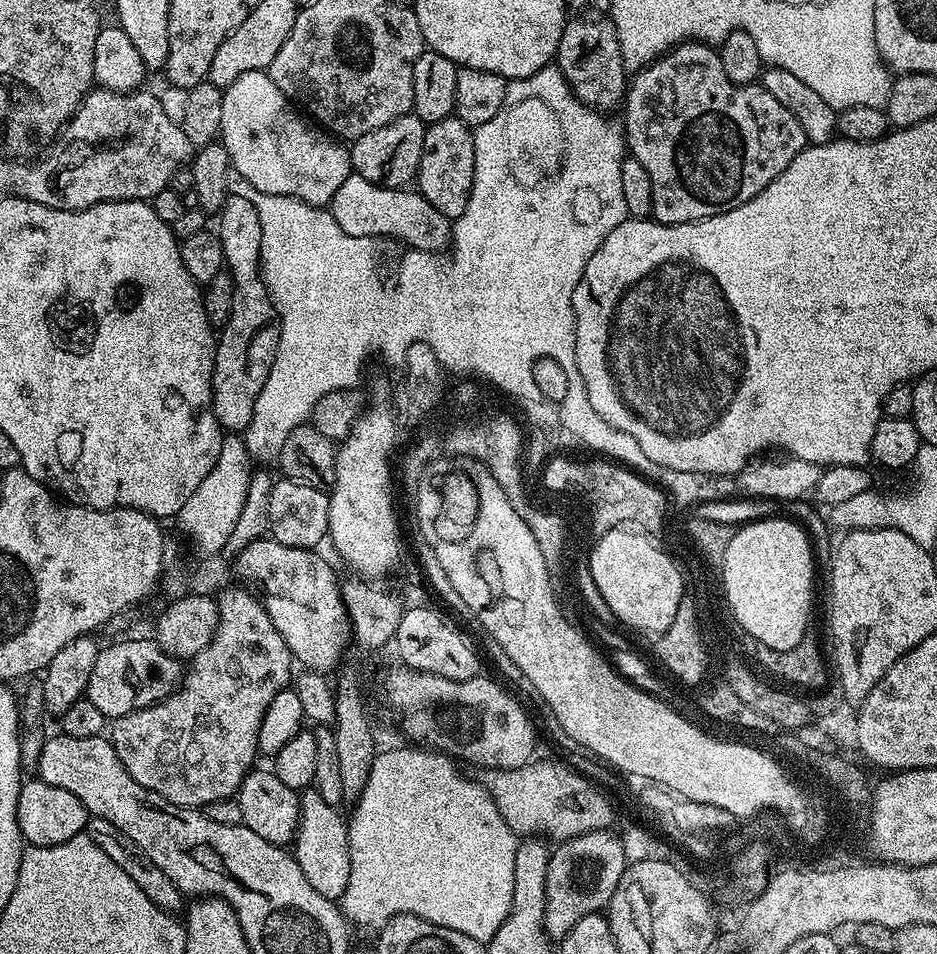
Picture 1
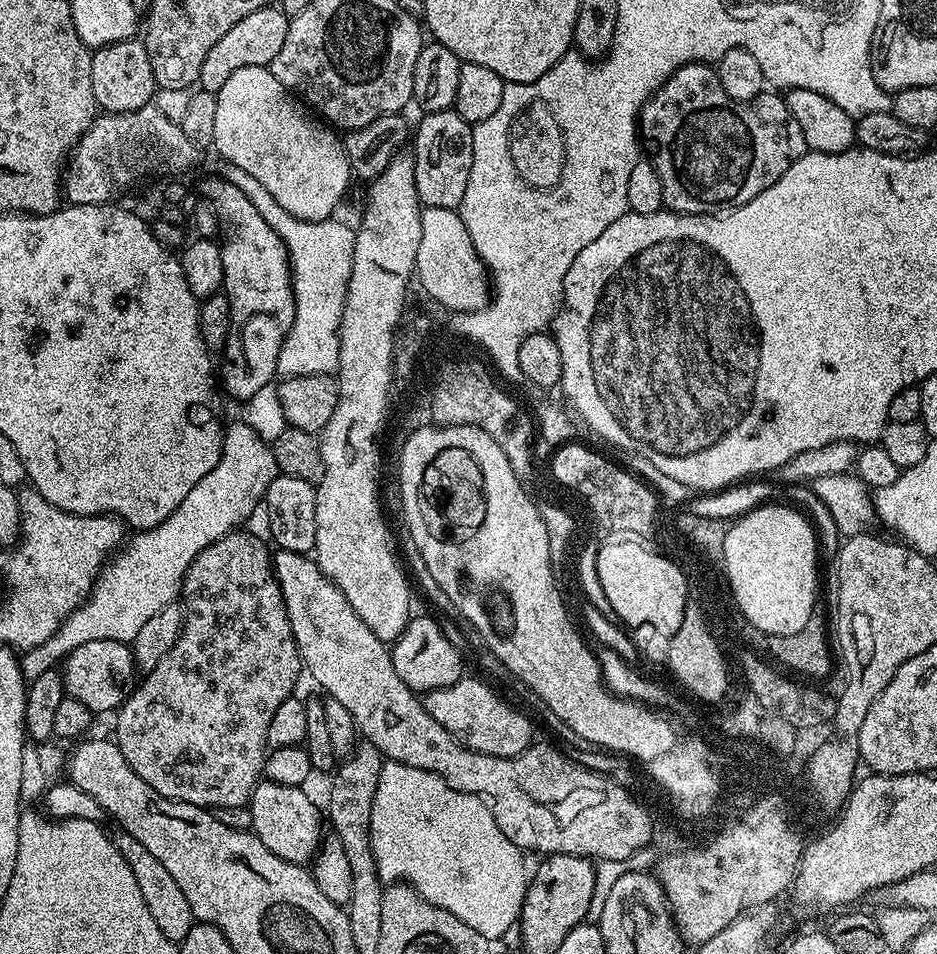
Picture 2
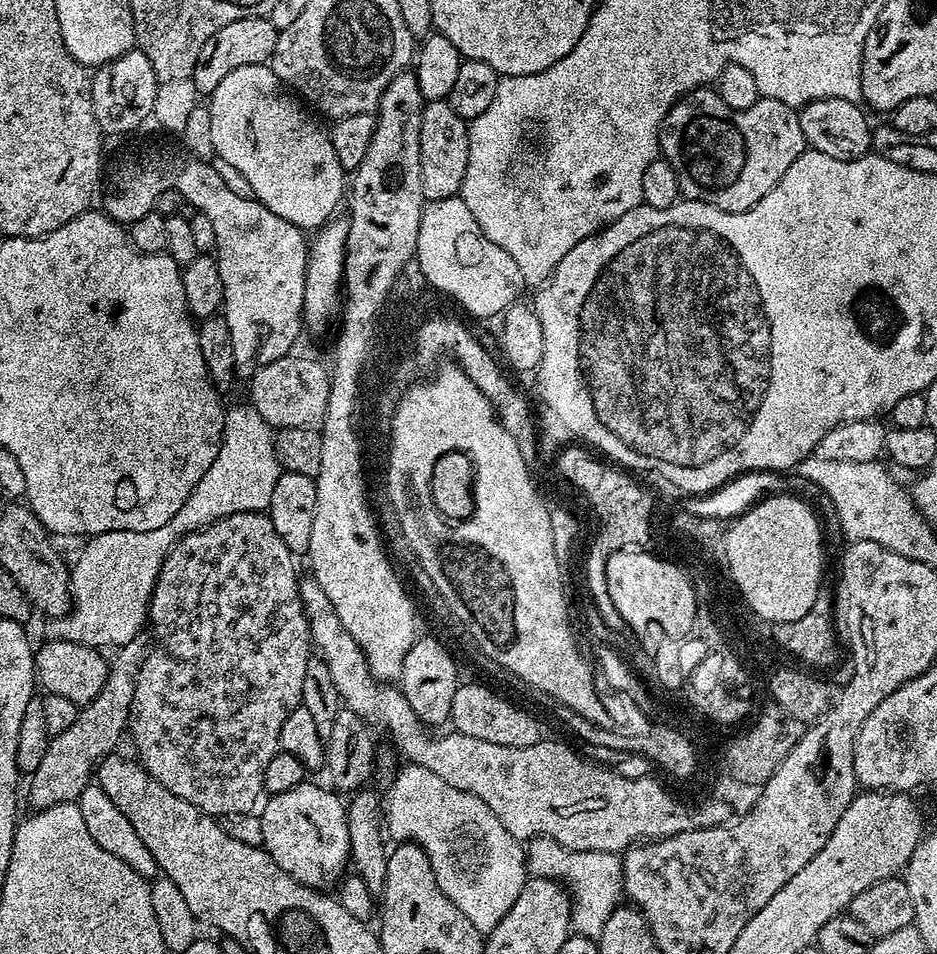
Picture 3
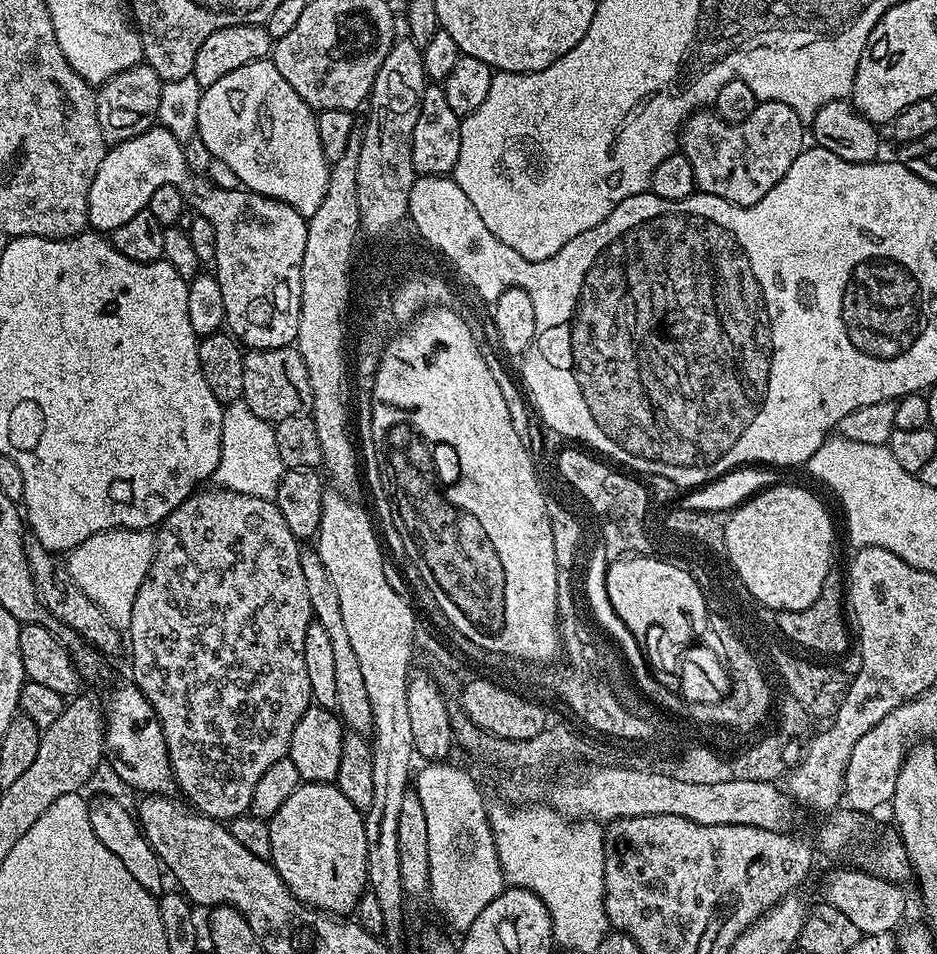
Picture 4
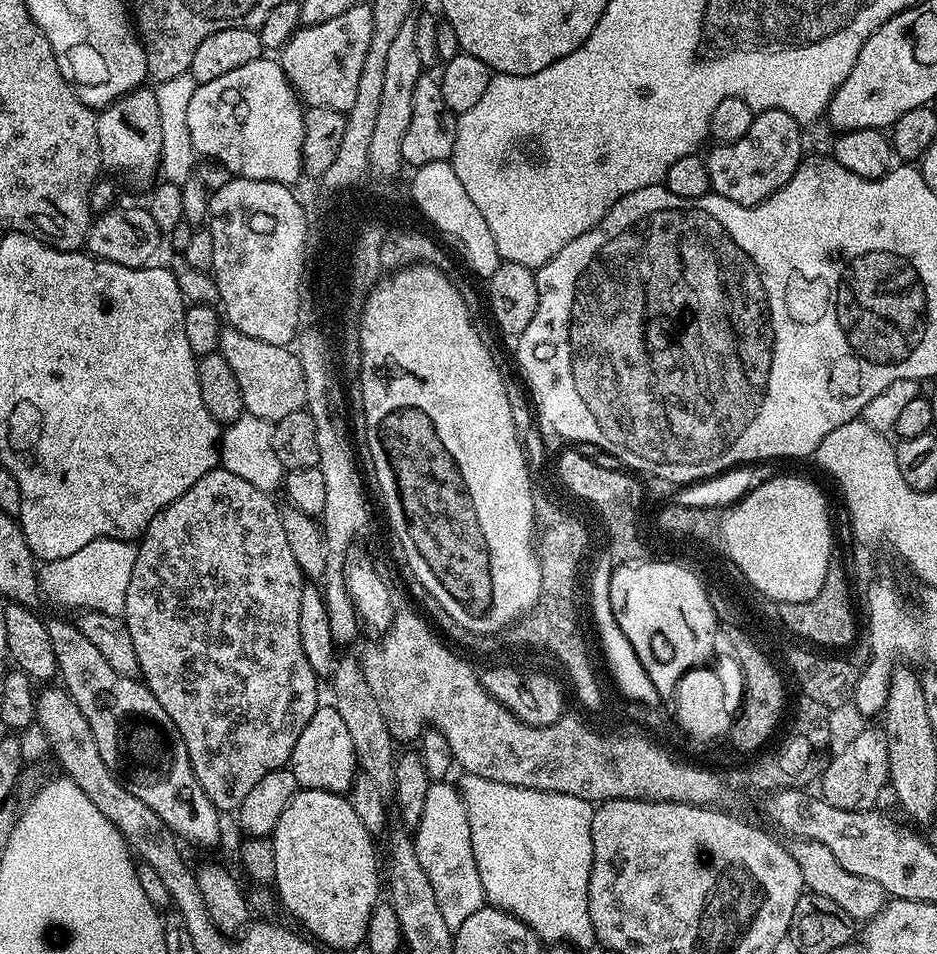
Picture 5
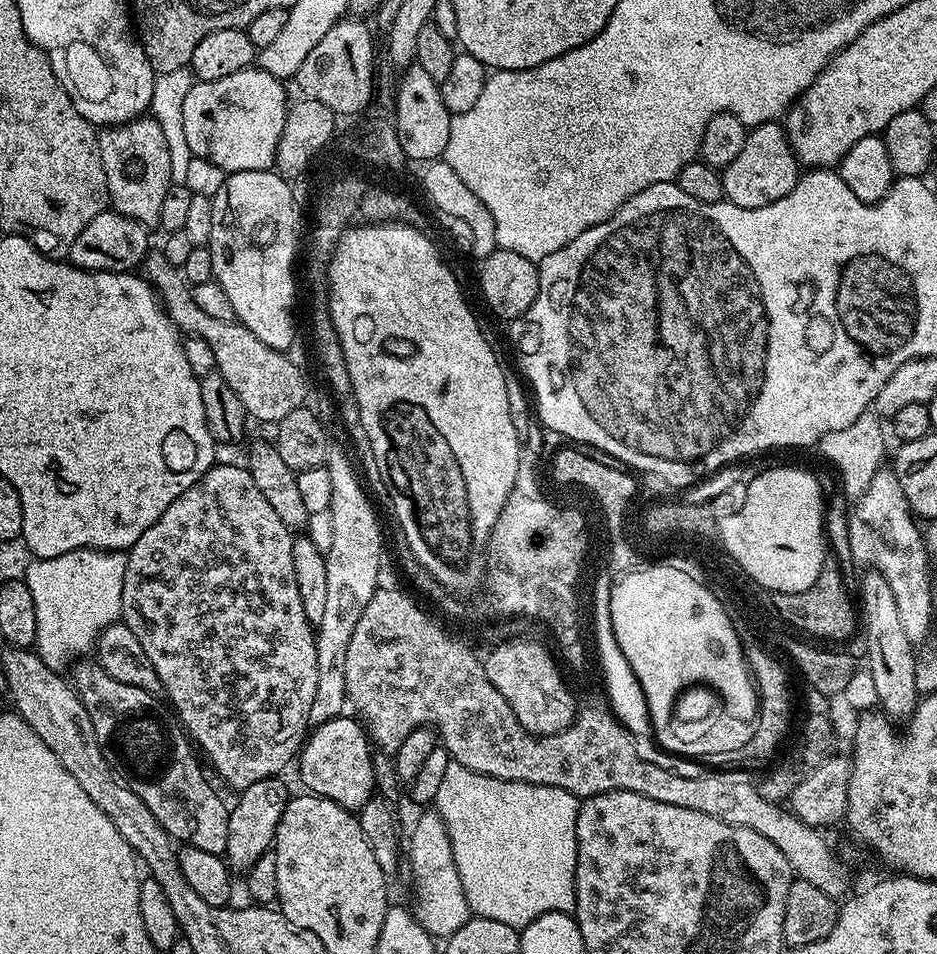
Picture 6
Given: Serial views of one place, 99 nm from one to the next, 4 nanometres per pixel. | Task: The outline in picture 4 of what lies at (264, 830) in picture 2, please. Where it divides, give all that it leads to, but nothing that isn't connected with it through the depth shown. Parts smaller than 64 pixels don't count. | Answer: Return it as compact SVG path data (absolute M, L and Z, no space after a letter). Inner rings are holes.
M301 783L299 788L278 806L278 810L268 820L270 826L270 863L276 867L282 882L296 897L311 908L318 908L325 914L336 918L347 917L355 913L360 898L368 887L366 874L366 830L361 809L355 808L342 794L342 790L331 784Z

